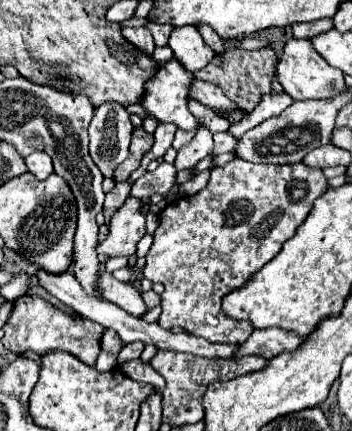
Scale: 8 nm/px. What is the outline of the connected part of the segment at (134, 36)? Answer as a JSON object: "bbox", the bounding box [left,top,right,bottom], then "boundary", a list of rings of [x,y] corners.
{"bbox":[122,26,154,54],"boundary":[[[124,26],[122,28],[122,34],[126,40],[130,40],[134,46],[138,46],[142,52],[146,54],[152,54],[154,52],[154,40],[152,40],[152,34],[146,26],[142,28],[134,28],[134,26]]]}

